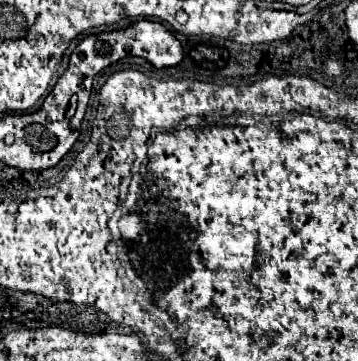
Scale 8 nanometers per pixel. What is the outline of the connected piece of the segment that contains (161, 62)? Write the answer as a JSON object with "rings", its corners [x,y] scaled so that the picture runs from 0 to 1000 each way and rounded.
{"rings":[[[419,55],[374,61],[374,66],[363,66],[358,78],[341,78],[341,83],[251,94],[212,127],[201,155],[229,155],[235,150],[235,172],[246,161],[246,172],[307,172],[313,177],[313,172],[330,172],[335,161],[346,161],[358,144],[369,155],[408,161],[436,188],[492,183],[508,166],[508,122],[497,116],[497,105],[458,66],[419,61]]]}

